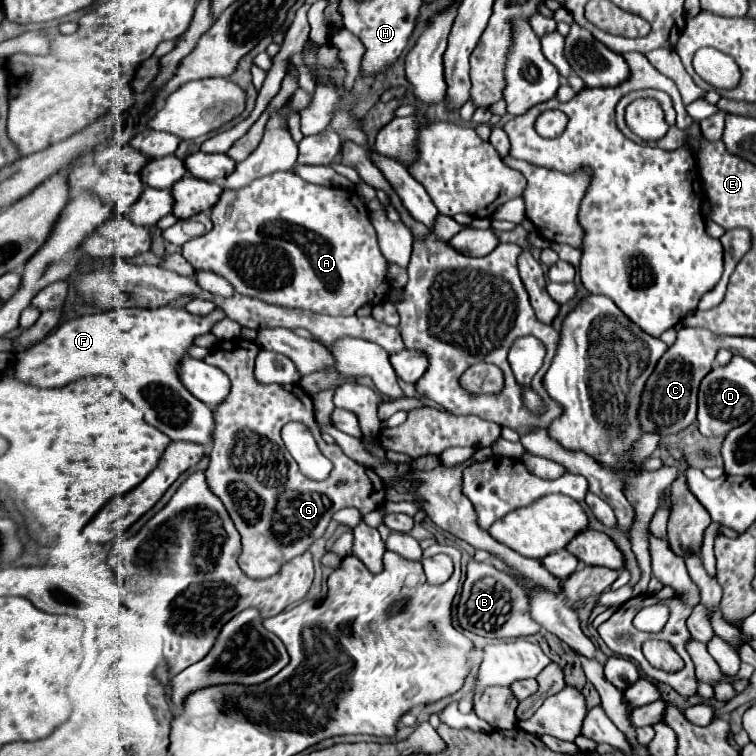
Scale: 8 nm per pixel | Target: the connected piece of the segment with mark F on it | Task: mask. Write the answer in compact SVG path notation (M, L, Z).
M169 306L154 310L108 310L88 316L78 316L56 326L42 342L30 346L18 354L16 378L44 388L60 388L84 376L110 376L116 386L126 394L126 398L144 414L144 420L164 432L170 440L184 440L196 444L212 442L214 432L214 410L204 406L196 396L192 396L186 386L180 382L178 366L188 358L188 348L194 344L194 338L206 334L212 328L212 322L218 322L226 316L220 308L208 316L194 316L184 308Z

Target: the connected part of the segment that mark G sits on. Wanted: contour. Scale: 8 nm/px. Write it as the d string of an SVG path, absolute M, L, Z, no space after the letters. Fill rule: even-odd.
M238 338L218 342L212 354L204 358L206 364L226 372L232 382L226 402L216 408L216 434L206 482L210 492L226 506L242 536L242 554L238 558L242 572L250 578L268 578L276 574L282 564L304 554L310 544L324 534L334 512L354 506L364 516L384 502L386 488L372 470L344 456L338 444L326 444L322 440L308 392L296 384L260 386L252 380L258 352L260 348L254 342ZM292 420L304 422L312 430L320 452L332 460L334 468L326 480L316 482L306 478L284 448L280 430Z

